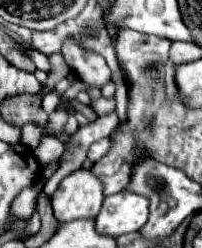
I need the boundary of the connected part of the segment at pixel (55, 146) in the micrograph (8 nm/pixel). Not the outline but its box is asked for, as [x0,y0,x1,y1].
[33,135,65,163]

